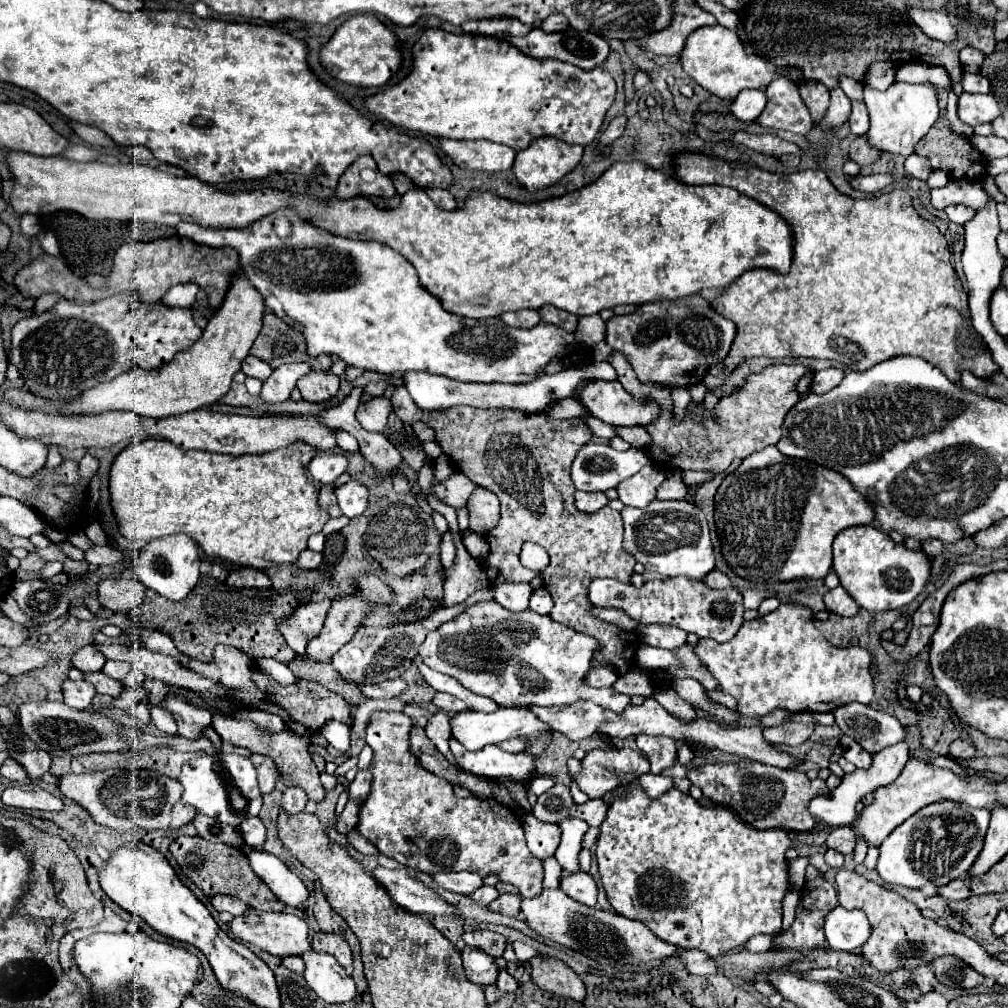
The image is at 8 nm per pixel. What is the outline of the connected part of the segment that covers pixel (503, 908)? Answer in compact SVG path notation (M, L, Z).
M503 894L503 896L497 896L489 904L489 910L499 912L499 914L505 914L505 916L517 916L519 914L519 904L521 904L521 896Z

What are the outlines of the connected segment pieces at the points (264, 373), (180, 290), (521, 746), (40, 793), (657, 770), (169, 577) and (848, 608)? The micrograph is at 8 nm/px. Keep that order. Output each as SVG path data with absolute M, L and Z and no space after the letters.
M247 356L247 358L243 360L241 370L245 372L245 376L249 376L249 378L259 378L259 380L269 378L269 374L273 372L269 364L261 362L261 360L259 360L259 358L255 358L255 356Z
M177 284L167 290L167 294L161 298L161 302L165 306L179 306L179 308L191 310L195 304L197 290L199 290L199 286L195 286L195 284Z
M513 738L513 740L507 740L507 742L501 742L499 744L499 748L501 750L507 750L507 752L513 752L513 754L517 754L517 752L523 752L525 748L527 748L527 738Z
M37 784L27 786L9 786L3 792L3 802L15 808L31 808L31 810L63 810L63 800L39 788Z
M637 734L635 740L637 740L637 748L647 756L647 760L651 764L651 774L661 774L663 770L667 770L675 764L677 742L673 738Z
M185 534L167 536L161 540L155 540L141 548L133 562L133 572L139 576L143 586L155 590L157 594L169 598L169 600L183 600L199 582L199 546L193 542L193 538Z
M837 586L837 588L826 592L823 600L825 600L827 610L831 610L833 614L847 616L847 618L849 618L849 616L855 616L855 608L857 608L857 606L851 604L853 598L847 596L847 592L845 592L841 586Z

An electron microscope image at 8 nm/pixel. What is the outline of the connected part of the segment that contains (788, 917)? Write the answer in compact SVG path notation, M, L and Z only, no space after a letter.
M790 890L787 892L783 899L782 909L783 909L783 920L782 929L786 930L791 926L793 920L795 919L795 908L797 908L801 900L801 894L798 891Z

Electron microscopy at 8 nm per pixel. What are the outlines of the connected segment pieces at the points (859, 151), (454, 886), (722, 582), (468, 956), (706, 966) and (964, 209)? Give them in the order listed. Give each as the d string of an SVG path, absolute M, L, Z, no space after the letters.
M857 136L851 144L851 150L849 150L849 160L857 162L859 166L867 166L867 164L873 164L881 158L879 150L871 148L867 144L867 136Z
M437 872L437 874L431 874L431 878L441 888L457 892L457 894L471 894L483 884L481 876L473 872Z
M711 570L711 572L703 578L703 582L705 582L707 586L711 586L711 588L727 588L727 586L731 586L729 578L727 578L725 574L717 572L717 570Z
M465 946L461 956L463 956L465 974L473 984L479 984L479 986L495 984L499 970L495 966L495 960L489 954L483 954L483 950L475 950L471 946Z
M679 950L679 954L675 954L673 958L681 960L685 964L685 968L691 972L691 974L701 974L701 976L713 976L717 974L717 966L715 962L705 954L705 952L699 952L699 950Z
M955 204L955 206L949 206L947 210L947 216L951 222L957 222L957 224L965 224L967 220L971 220L975 216L975 210L969 208L969 206L963 206L963 204Z

